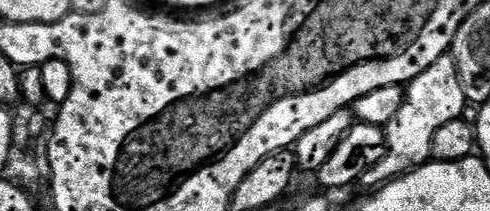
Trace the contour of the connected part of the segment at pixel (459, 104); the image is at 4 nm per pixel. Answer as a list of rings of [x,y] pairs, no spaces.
[[[451,55],[440,57],[438,63],[430,63],[422,75],[409,81],[404,89],[404,102],[398,109],[398,115],[394,115],[394,119],[390,119],[386,126],[386,155],[382,155],[380,162],[370,167],[362,179],[365,190],[375,190],[420,165],[427,165],[432,160],[435,133],[446,123],[461,120],[465,104],[458,67]]]

